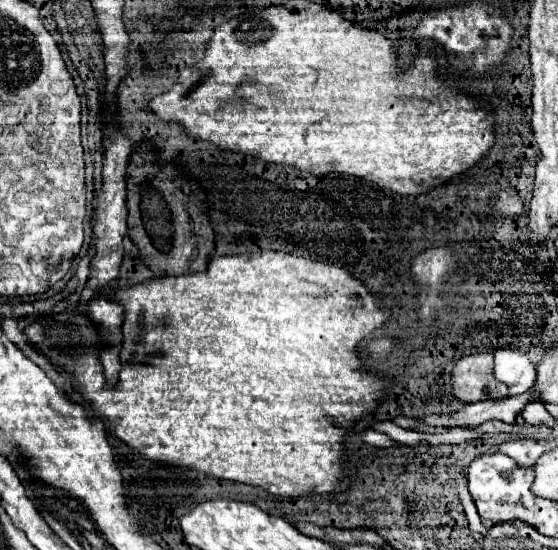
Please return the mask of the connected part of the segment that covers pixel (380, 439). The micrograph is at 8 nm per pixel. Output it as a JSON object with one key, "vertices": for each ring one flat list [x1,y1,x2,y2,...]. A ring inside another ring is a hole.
{"vertices":[[372,429,362,431,362,441,368,443,368,445,374,445,374,447,390,447,390,445,396,443,396,441,392,441,388,435,378,433,378,431,372,431]]}

